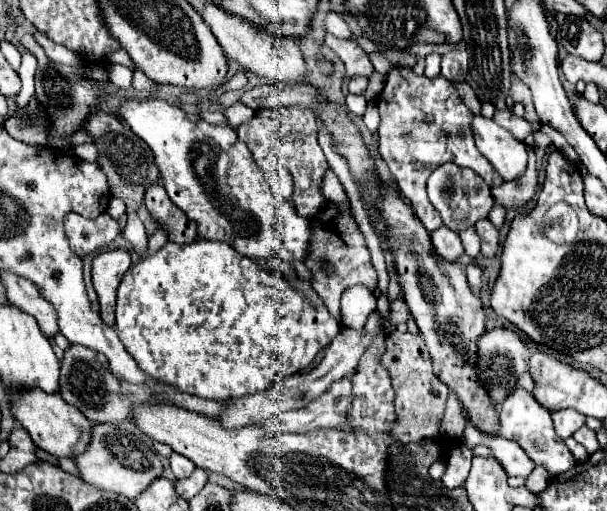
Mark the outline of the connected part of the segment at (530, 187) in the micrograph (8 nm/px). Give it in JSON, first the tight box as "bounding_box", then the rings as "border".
{"bounding_box":[492,147,538,207],"border":[[[526,147],[528,151],[528,167],[526,171],[512,181],[504,181],[498,187],[492,187],[492,197],[504,205],[504,207],[518,207],[534,197],[538,175],[536,175],[536,165],[534,165],[534,149]]]}

